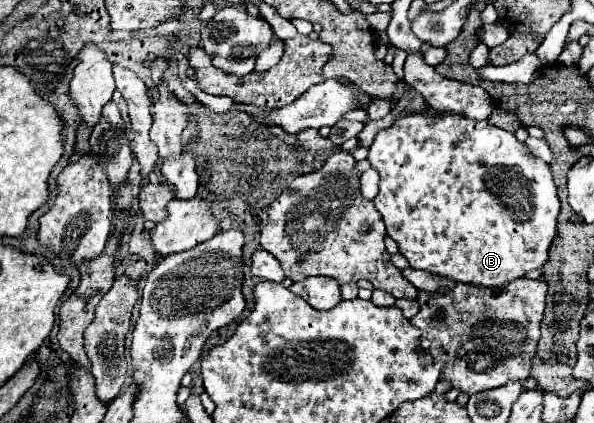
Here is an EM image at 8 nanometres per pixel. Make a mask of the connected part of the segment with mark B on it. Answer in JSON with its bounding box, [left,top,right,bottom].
[369,114,559,288]

